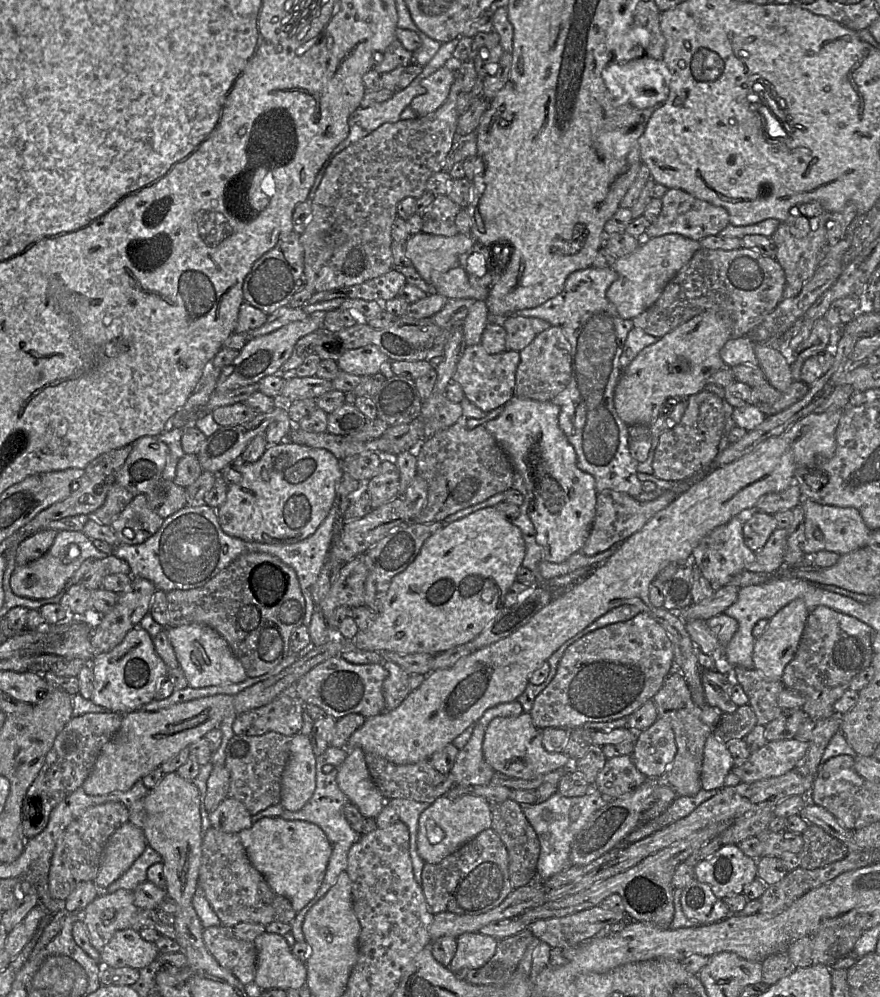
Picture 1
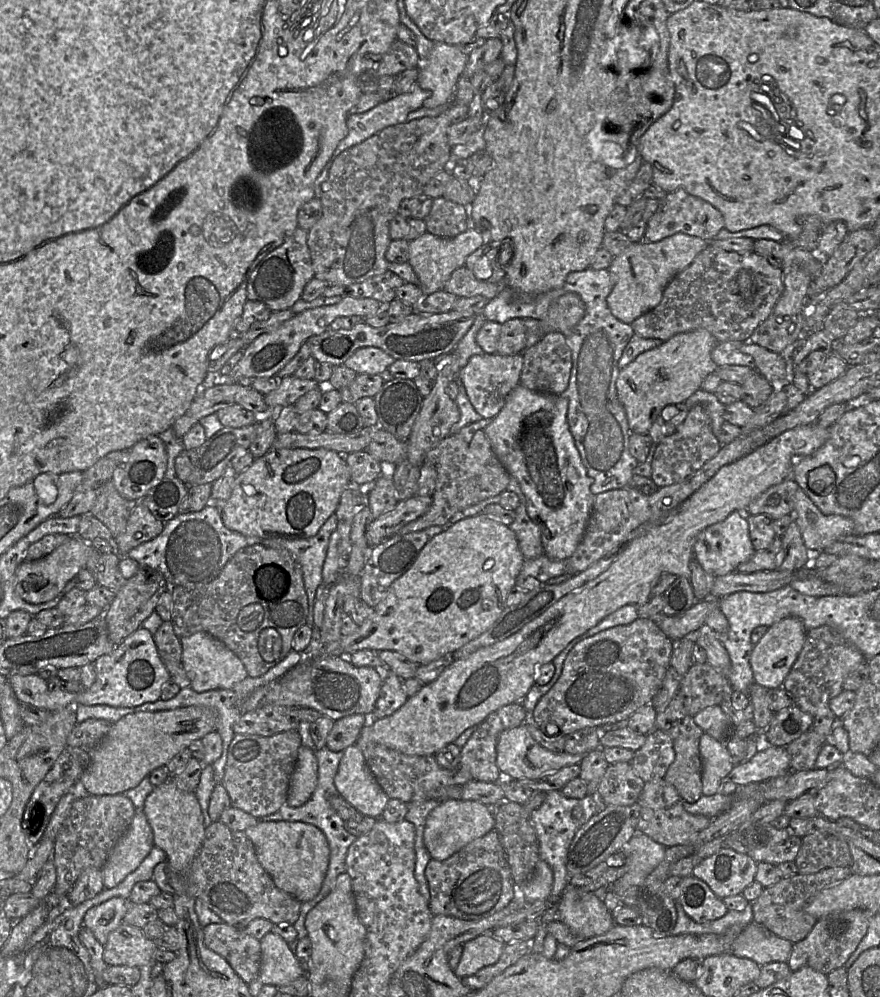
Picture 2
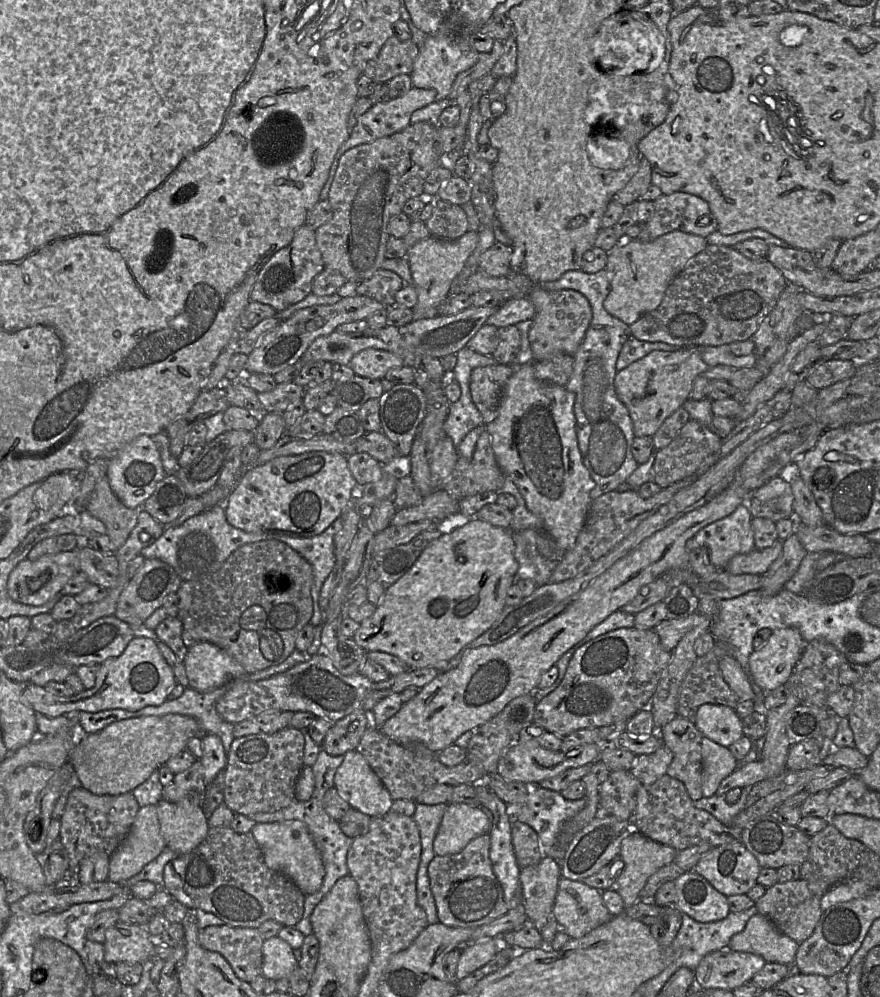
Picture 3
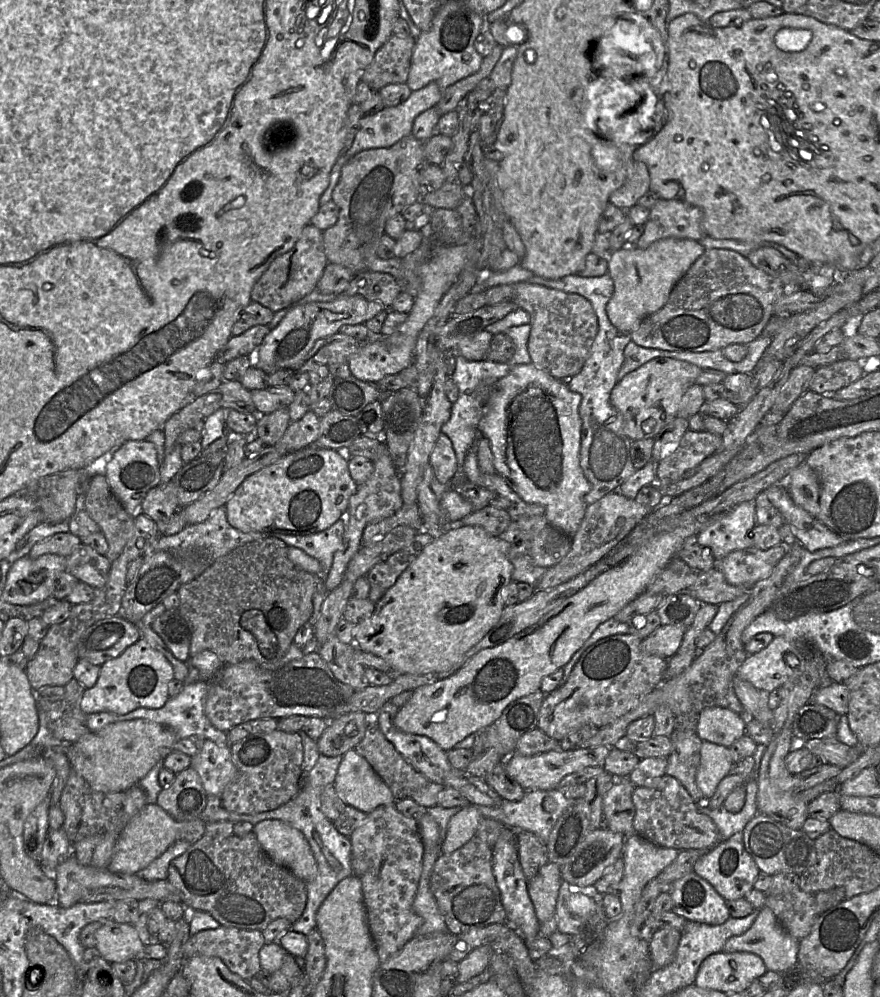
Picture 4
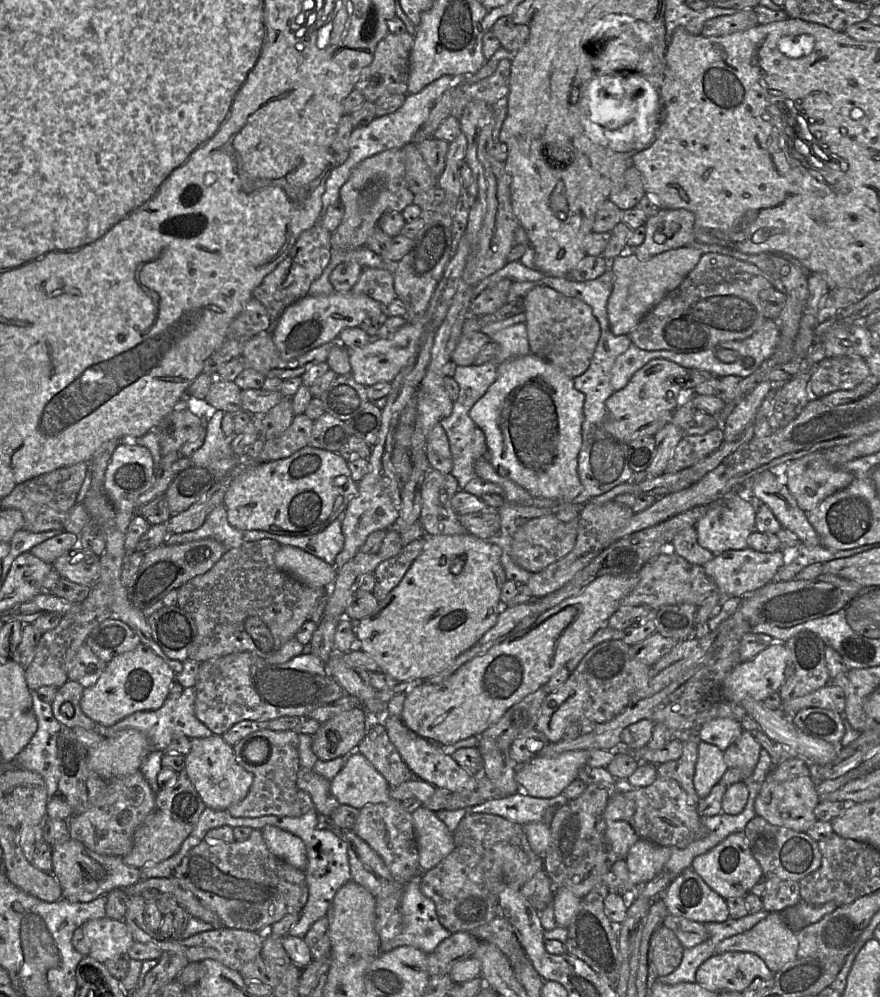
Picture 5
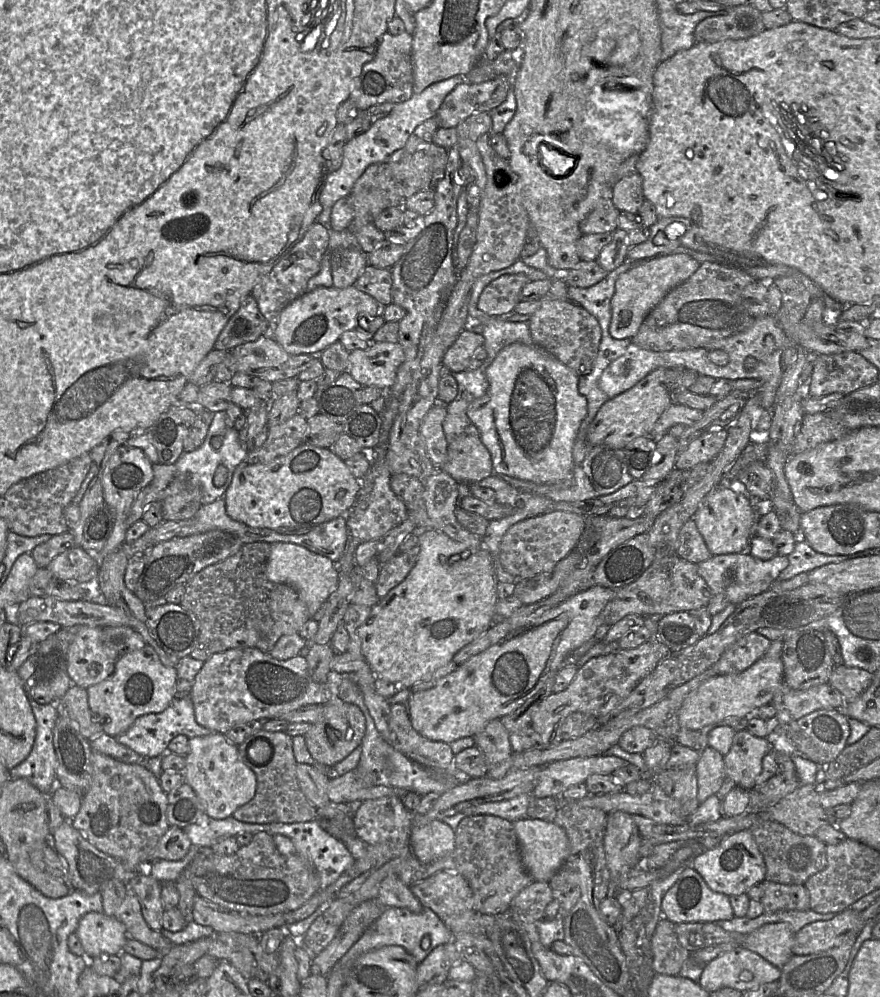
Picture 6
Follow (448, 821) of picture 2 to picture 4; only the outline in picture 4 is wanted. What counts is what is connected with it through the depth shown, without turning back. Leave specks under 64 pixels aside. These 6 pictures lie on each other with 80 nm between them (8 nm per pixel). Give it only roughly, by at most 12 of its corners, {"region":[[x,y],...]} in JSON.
{"region":[[474,805],[449,820],[441,854],[450,854],[475,835],[482,817]]}

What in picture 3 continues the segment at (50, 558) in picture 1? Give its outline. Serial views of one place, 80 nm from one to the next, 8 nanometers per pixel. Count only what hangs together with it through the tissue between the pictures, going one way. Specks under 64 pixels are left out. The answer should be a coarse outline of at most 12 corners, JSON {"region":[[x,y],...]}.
{"region":[[78,549],[28,558],[11,571],[11,599],[40,606],[80,572]]}

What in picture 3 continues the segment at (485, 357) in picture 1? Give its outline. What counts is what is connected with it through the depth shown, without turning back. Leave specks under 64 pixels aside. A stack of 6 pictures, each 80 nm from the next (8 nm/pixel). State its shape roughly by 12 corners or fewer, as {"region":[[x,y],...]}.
{"region":[[495,363],[470,376],[483,424],[497,417],[505,385],[518,366]]}

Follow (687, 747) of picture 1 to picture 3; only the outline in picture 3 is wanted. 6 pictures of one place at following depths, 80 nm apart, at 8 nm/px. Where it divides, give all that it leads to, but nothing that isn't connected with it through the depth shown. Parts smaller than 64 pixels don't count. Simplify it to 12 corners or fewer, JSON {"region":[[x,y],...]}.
{"region":[[679,715],[657,733],[673,753],[666,775],[703,797],[701,741]]}

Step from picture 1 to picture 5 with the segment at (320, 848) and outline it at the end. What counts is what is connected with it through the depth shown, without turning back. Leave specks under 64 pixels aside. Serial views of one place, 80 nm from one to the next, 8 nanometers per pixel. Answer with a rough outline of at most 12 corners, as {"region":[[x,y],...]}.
{"region":[[272,825],[261,833],[273,855],[306,869],[301,838]]}

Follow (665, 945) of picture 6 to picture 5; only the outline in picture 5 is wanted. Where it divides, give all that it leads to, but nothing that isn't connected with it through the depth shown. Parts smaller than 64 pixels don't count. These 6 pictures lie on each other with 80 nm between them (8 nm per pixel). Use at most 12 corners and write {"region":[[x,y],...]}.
{"region":[[669,928],[652,939],[657,977],[677,969],[684,949]]}

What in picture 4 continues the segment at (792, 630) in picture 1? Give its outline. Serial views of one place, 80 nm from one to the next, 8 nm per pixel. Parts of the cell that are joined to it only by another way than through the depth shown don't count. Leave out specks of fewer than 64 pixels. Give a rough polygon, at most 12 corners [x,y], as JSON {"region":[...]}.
{"region":[[775,636],[736,677],[771,692],[790,677],[793,642]]}

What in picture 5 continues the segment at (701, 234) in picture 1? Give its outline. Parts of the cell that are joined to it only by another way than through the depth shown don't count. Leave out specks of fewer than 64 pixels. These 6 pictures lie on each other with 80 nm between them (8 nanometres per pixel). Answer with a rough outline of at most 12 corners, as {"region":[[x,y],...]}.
{"region":[[660,208],[632,251],[646,260],[692,245],[695,215]]}

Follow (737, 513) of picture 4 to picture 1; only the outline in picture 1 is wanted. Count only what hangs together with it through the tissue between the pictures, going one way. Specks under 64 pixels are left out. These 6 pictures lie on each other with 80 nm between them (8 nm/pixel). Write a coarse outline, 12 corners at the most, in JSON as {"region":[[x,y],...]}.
{"region":[[743,516],[707,534],[691,562],[716,587],[755,561]]}

